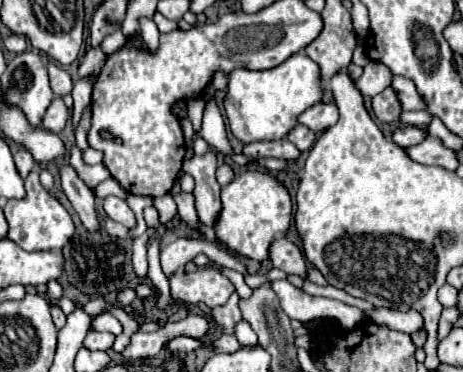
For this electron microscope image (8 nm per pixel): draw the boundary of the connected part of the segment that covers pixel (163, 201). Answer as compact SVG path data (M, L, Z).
M171 195L157 197L157 199L153 201L153 205L155 205L155 209L157 209L157 211L159 211L159 215L161 215L161 223L169 221L169 219L177 213L177 205L175 205L175 201L173 201L173 197L171 197Z

